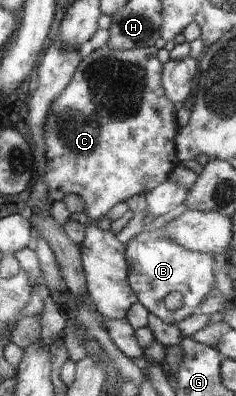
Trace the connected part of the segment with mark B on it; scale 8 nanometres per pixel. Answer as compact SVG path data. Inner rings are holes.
M162 228L137 233L129 239L124 249L127 285L148 314L155 315L166 325L175 325L194 314L200 306L201 299L214 288L211 254L187 251L185 247L179 247ZM171 292L177 292L181 296L181 307L176 311L168 311L163 303L164 297Z

